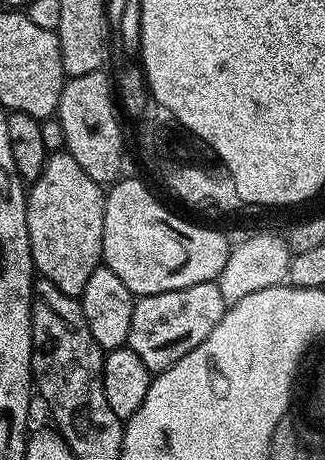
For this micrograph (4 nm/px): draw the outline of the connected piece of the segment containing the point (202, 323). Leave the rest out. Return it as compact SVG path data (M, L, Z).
M217 281L196 283L192 287L153 293L147 297L139 296L132 311L128 347L136 351L140 359L144 359L144 367L148 367L151 374L160 374L172 367L172 363L188 355L192 347L204 343L212 327L216 327L216 323L220 323L220 319L226 314L227 308Z

